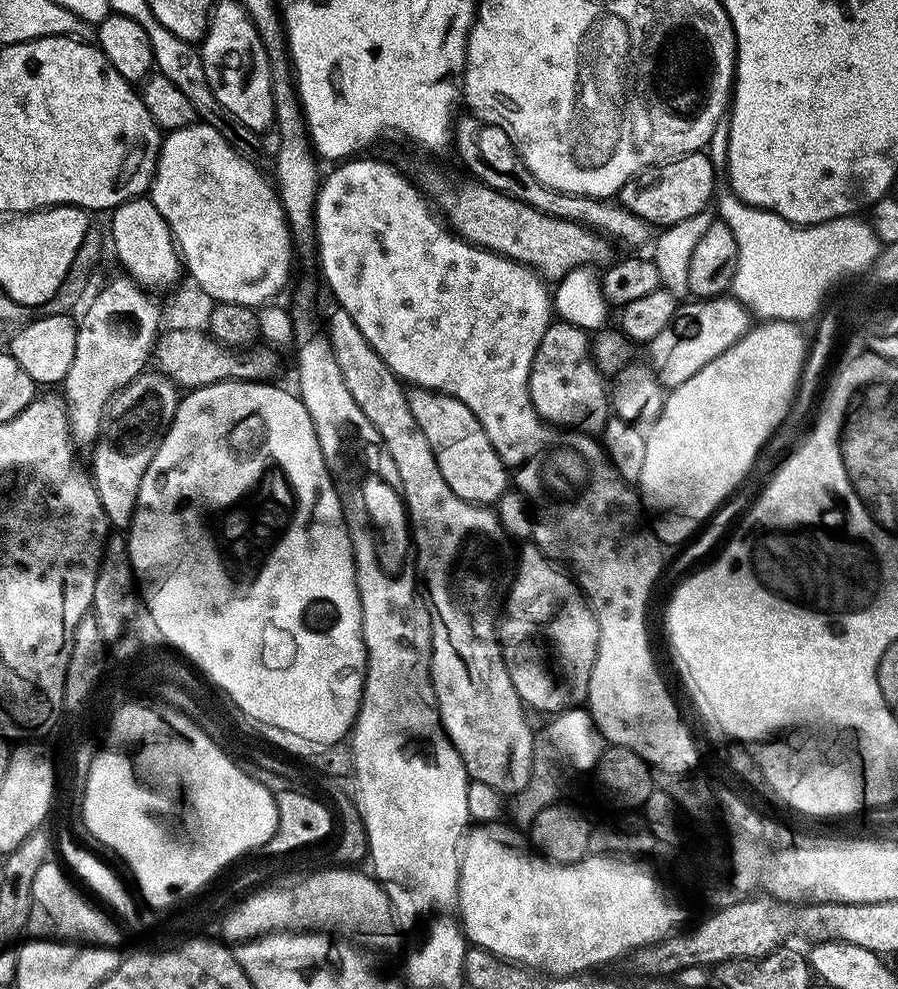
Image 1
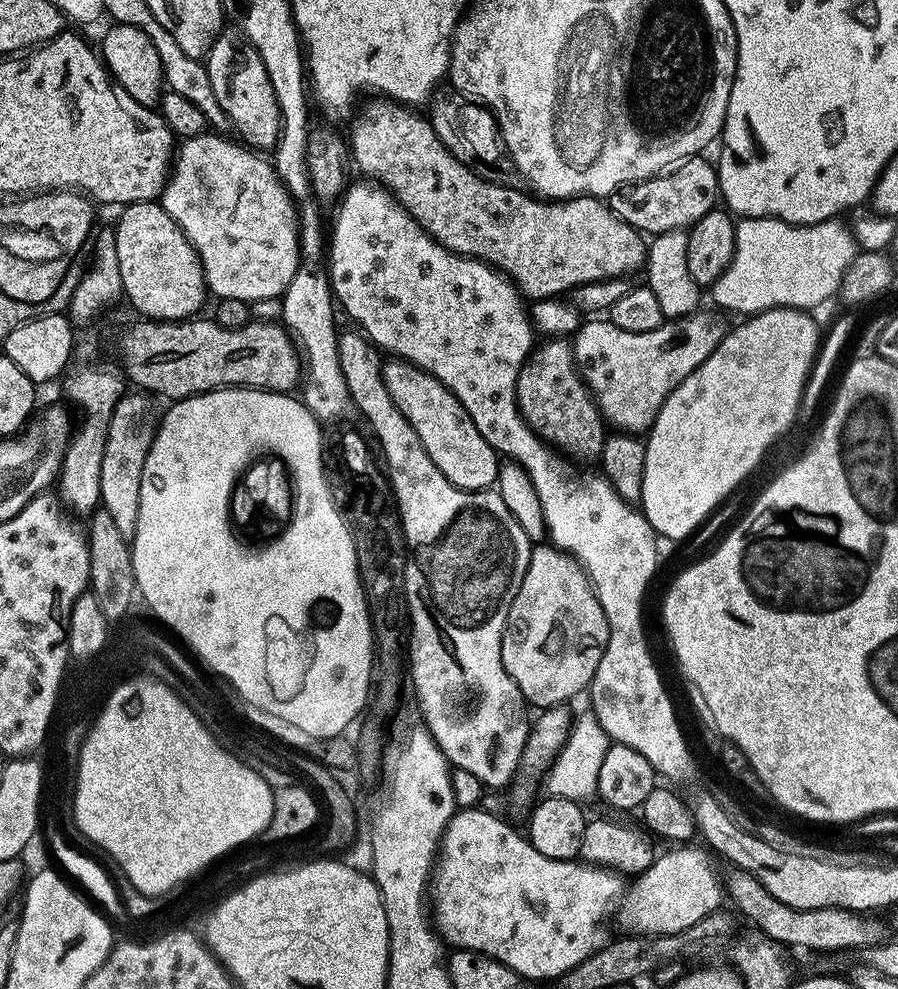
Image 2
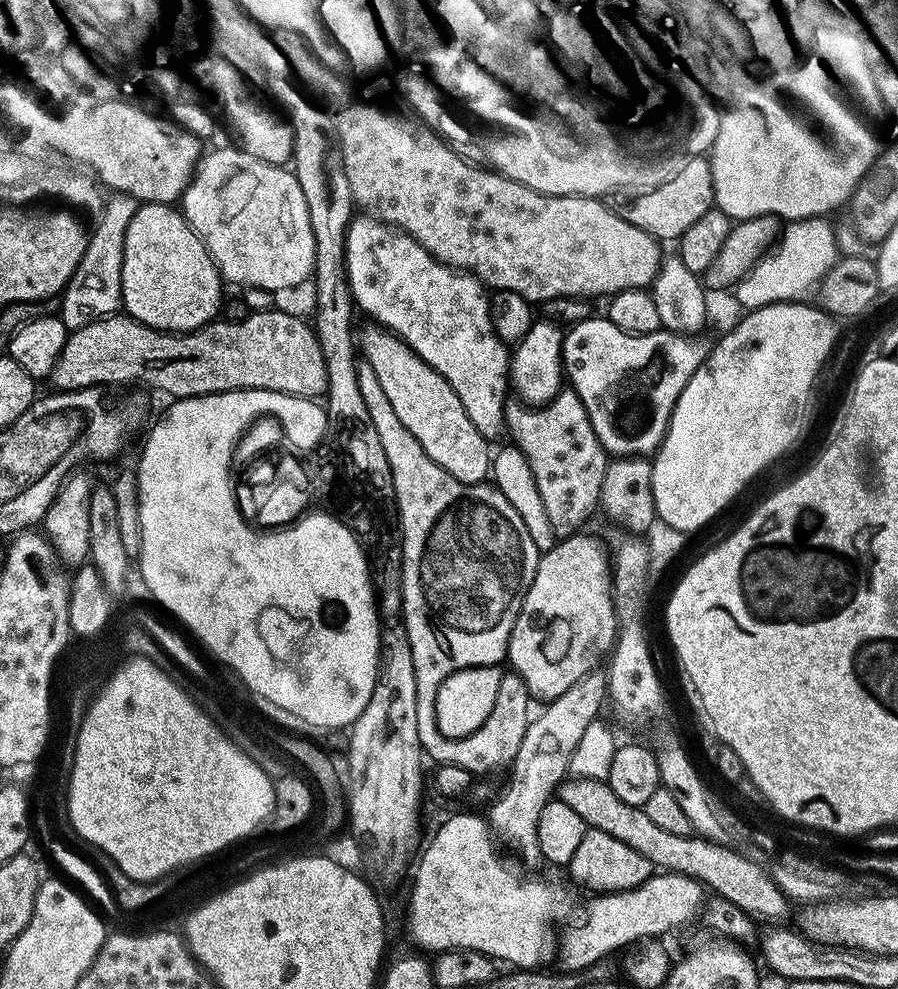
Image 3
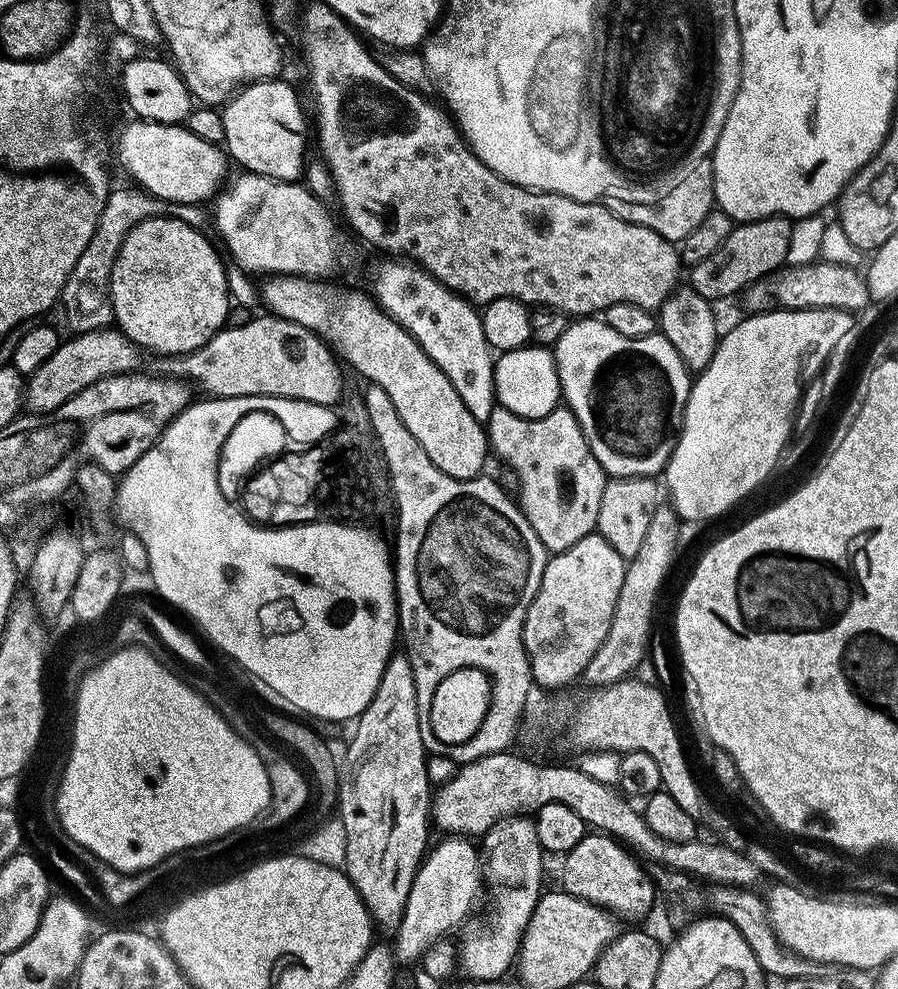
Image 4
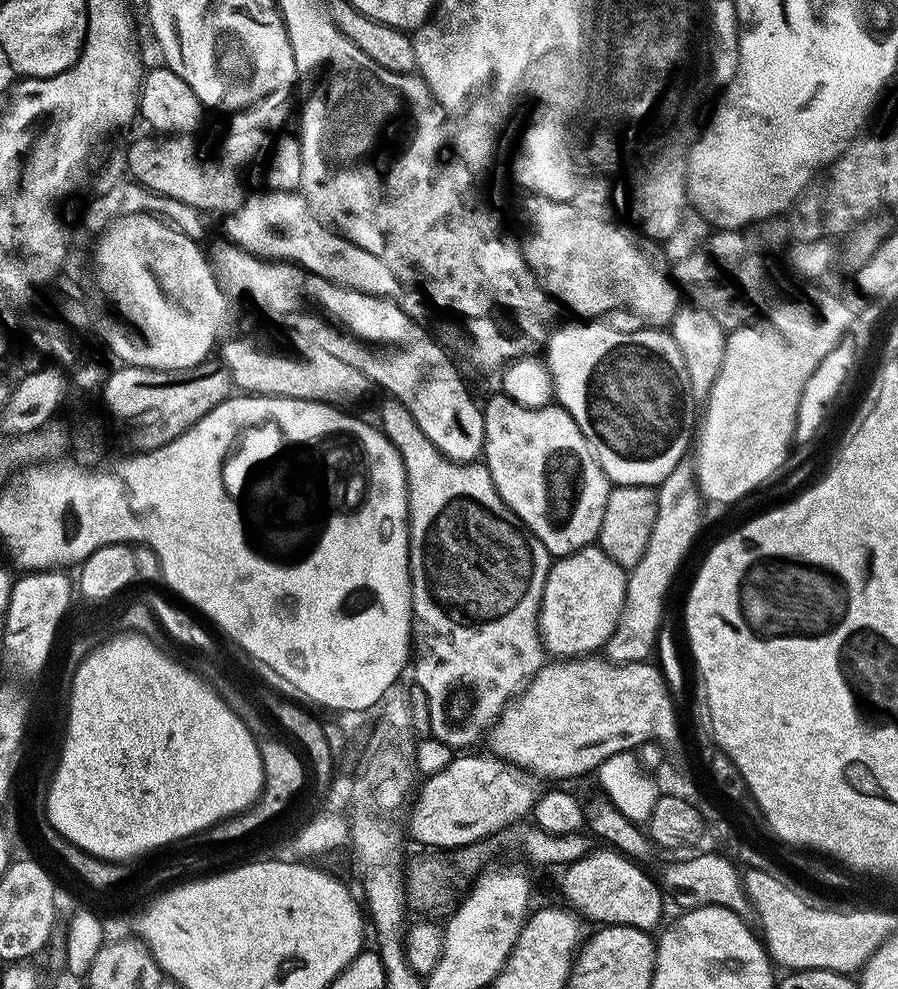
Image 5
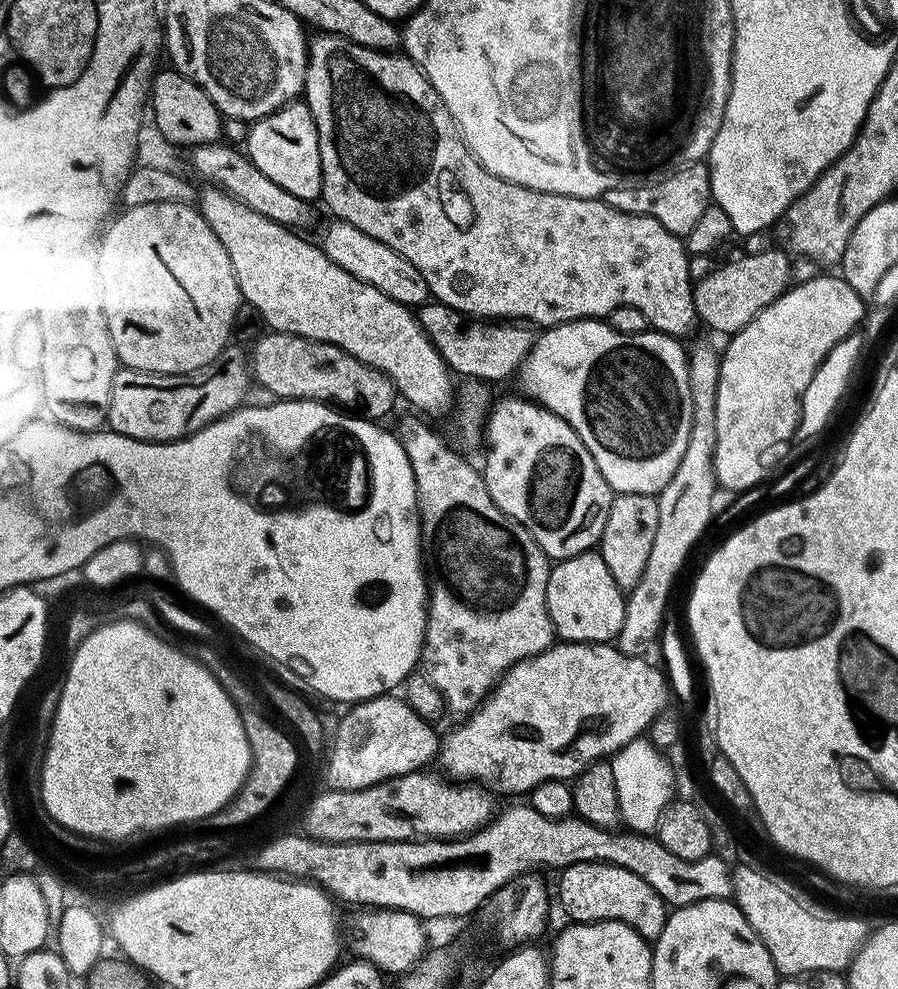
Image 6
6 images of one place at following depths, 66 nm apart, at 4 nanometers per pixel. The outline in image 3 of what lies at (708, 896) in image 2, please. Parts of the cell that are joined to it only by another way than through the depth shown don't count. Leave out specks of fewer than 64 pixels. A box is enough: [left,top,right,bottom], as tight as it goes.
[558,871,706,972]

